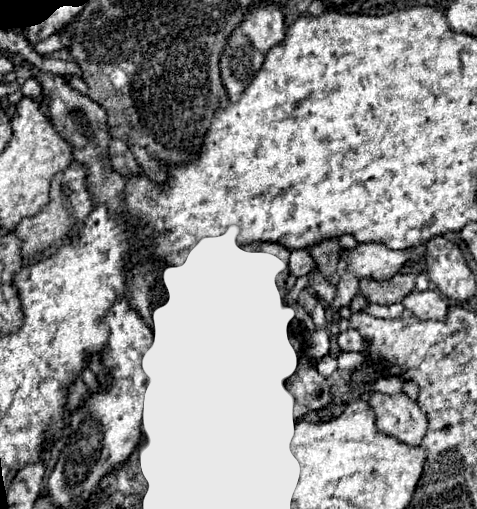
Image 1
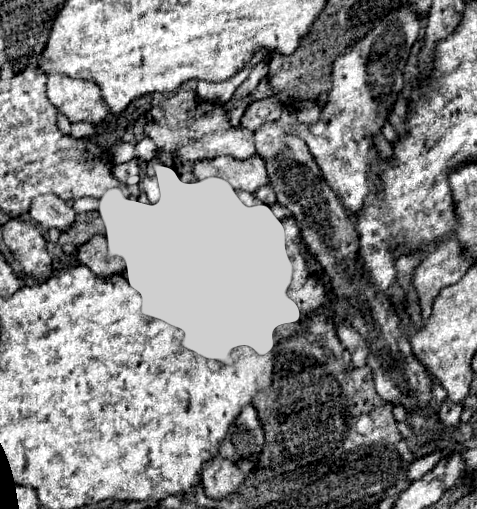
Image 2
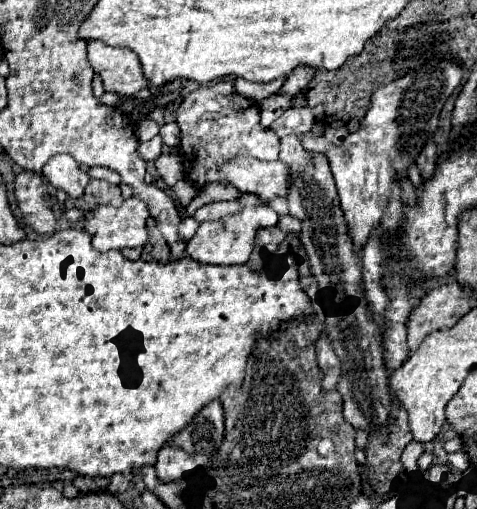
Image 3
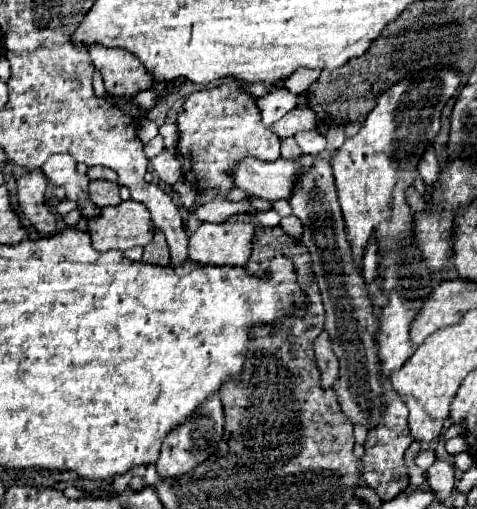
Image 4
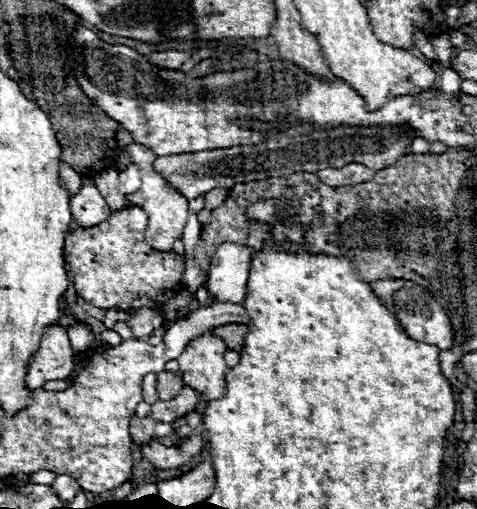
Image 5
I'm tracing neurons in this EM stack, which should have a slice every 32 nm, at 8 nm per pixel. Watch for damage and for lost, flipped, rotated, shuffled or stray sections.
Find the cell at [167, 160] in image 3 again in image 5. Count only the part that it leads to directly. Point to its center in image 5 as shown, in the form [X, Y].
[144, 321]

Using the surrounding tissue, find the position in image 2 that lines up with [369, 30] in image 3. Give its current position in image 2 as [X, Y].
[318, 7]

